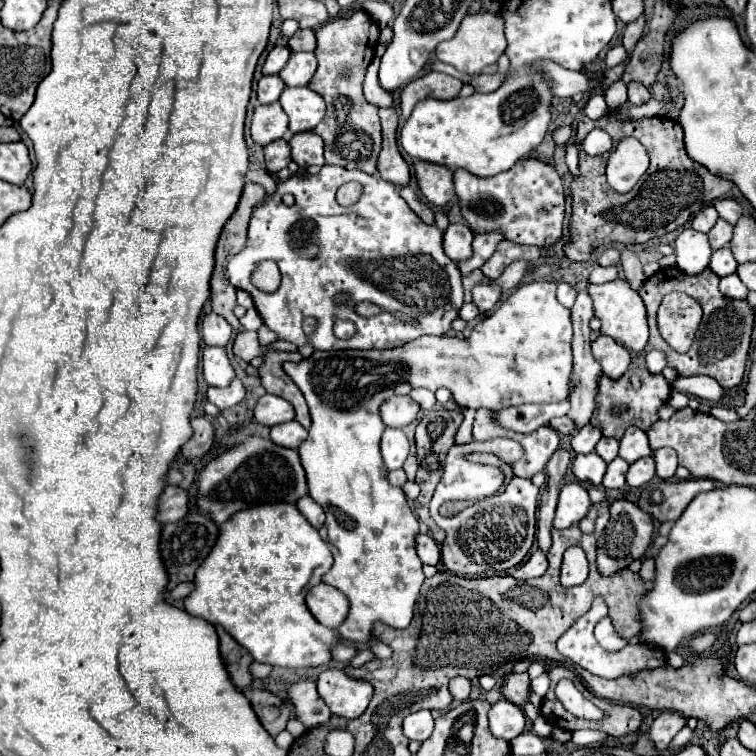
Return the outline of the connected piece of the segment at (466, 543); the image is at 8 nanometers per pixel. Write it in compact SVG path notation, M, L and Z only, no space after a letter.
M514 476L504 492L482 498L456 516L440 516L446 540L440 546L444 566L458 576L486 576L518 566L532 548L536 526L536 504L540 488L532 480Z

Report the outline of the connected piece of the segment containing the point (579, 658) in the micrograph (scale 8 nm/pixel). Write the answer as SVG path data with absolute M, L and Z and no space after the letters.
M598 596L594 600L589 612L583 615L582 618L578 618L578 620L560 636L560 640L558 640L558 652L560 652L564 658L572 660L574 664L582 666L584 670L588 670L588 672L592 672L592 674L596 674L596 676L602 676L602 678L610 678L610 680L620 678L620 676L634 676L634 674L640 672L640 670L658 668L658 666L666 664L664 652L662 652L660 648L650 648L648 644L634 644L634 646L628 644L628 646L624 646L620 652L616 652L616 654L604 652L604 650L600 648L600 644L598 644L596 638L594 638L594 626L596 626L602 616L606 616L607 614L607 604Z

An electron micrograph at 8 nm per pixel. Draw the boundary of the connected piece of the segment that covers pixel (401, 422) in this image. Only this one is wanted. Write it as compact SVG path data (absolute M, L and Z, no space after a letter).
M392 396L380 406L380 418L390 428L404 428L418 418L420 406L410 396Z

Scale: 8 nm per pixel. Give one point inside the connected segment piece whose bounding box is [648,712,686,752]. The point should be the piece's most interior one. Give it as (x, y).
(666, 726)

